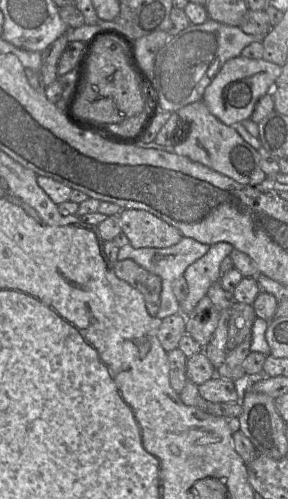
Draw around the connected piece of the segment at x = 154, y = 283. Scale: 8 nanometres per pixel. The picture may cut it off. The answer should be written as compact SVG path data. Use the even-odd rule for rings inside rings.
M131 259L113 263L116 276L137 289L144 297L149 314L156 316L159 310L162 281Z

